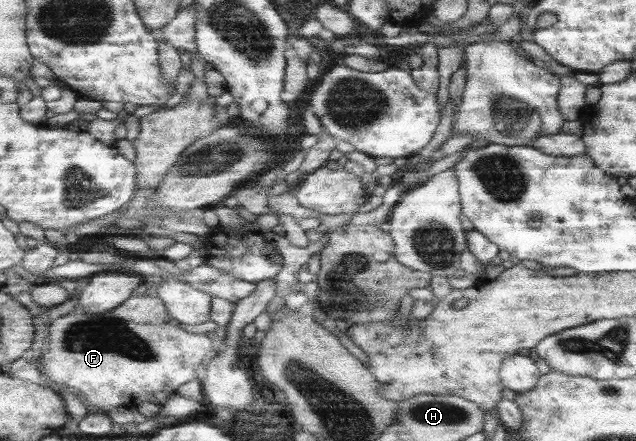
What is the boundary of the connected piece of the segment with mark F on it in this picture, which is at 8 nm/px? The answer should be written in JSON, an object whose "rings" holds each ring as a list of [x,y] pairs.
{"rings":[[[147,294],[132,296],[118,308],[97,316],[87,314],[81,305],[77,305],[73,312],[54,318],[47,326],[49,334],[40,358],[41,374],[56,384],[77,389],[79,395],[75,396],[82,403],[86,399],[102,411],[111,411],[121,405],[137,407],[142,402],[156,403],[163,409],[181,385],[191,379],[201,379],[206,365],[219,353],[211,343],[213,339],[171,325],[170,319],[172,317],[165,303],[158,297],[147,297]]]}

